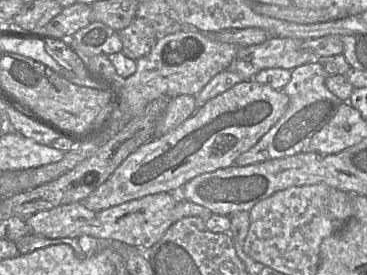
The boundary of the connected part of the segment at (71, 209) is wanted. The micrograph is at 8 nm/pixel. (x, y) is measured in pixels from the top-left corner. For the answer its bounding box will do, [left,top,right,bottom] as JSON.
[26,202,96,238]

